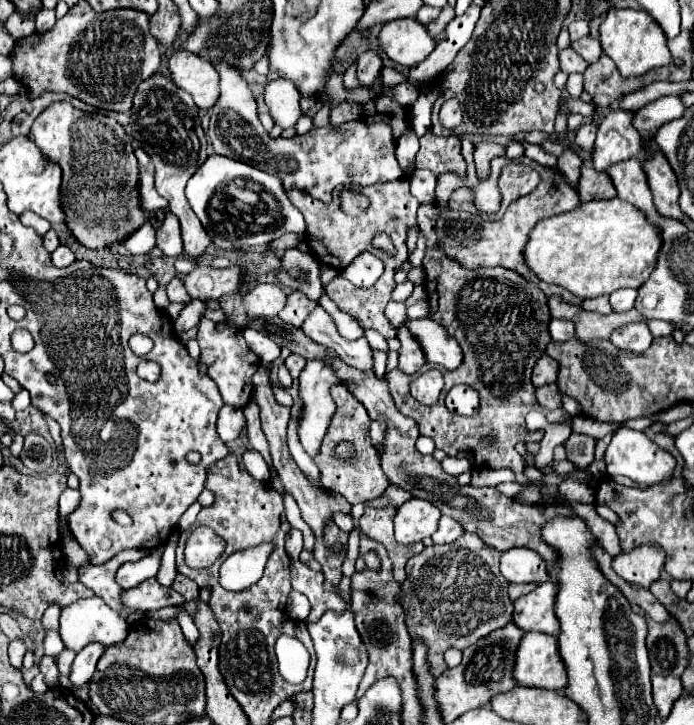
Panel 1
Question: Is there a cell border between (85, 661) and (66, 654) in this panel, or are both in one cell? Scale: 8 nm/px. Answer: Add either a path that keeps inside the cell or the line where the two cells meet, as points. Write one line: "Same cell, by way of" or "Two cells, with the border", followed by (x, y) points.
Two cells, with the border (69, 674), (71, 672), (71, 665), (75, 660), (76, 654)

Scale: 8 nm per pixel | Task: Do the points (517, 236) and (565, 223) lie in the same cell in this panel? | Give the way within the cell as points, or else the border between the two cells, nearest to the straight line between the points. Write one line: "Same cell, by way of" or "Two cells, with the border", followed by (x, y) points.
Two cells, with the border (582, 202), (576, 209), (543, 219), (535, 225), (535, 228), (528, 236), (528, 241), (524, 248), (524, 262), (530, 267), (532, 274)

